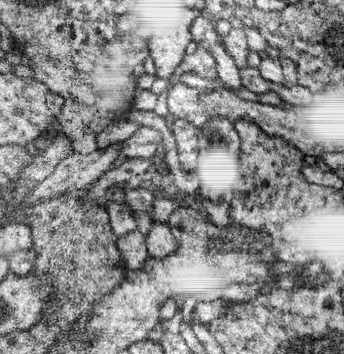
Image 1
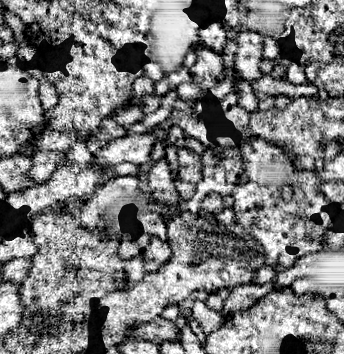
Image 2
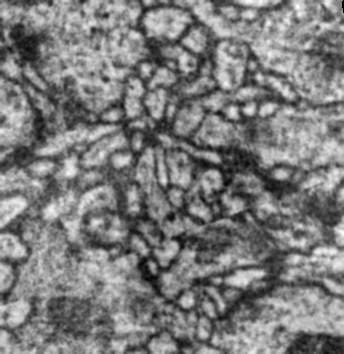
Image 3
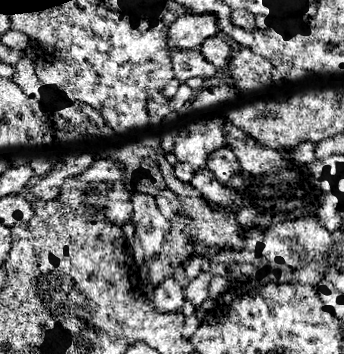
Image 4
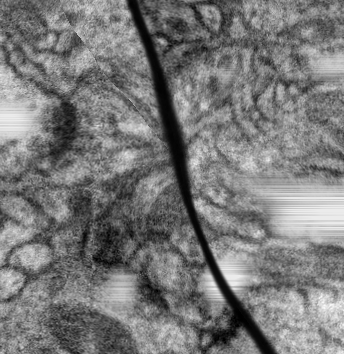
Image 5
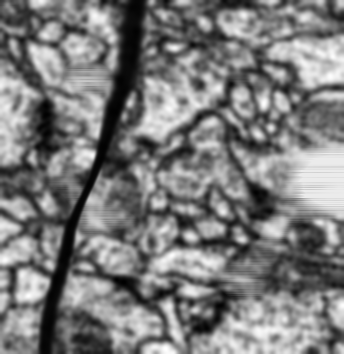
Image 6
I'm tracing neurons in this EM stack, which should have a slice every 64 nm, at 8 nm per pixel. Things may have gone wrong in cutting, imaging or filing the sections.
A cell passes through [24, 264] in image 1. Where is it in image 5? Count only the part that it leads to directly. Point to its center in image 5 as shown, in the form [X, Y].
[8, 281]

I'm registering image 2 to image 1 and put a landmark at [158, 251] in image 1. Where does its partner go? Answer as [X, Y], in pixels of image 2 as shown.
[158, 262]

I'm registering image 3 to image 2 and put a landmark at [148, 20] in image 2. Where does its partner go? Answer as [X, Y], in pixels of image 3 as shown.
[132, 24]

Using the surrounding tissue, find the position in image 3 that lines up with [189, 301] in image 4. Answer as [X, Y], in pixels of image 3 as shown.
[204, 305]

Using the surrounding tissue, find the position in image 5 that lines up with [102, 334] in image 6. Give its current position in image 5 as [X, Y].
[132, 347]

